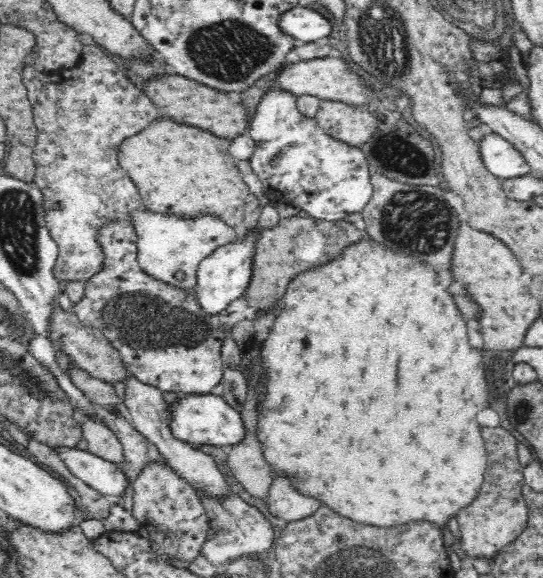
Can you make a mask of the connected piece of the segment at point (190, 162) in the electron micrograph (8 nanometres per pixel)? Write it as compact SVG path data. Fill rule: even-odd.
M159 113L144 130L126 136L118 144L116 158L138 185L146 209L184 216L216 212L226 224L234 227L243 220L244 203L250 191L230 152L232 141L232 138L218 136L209 129Z

